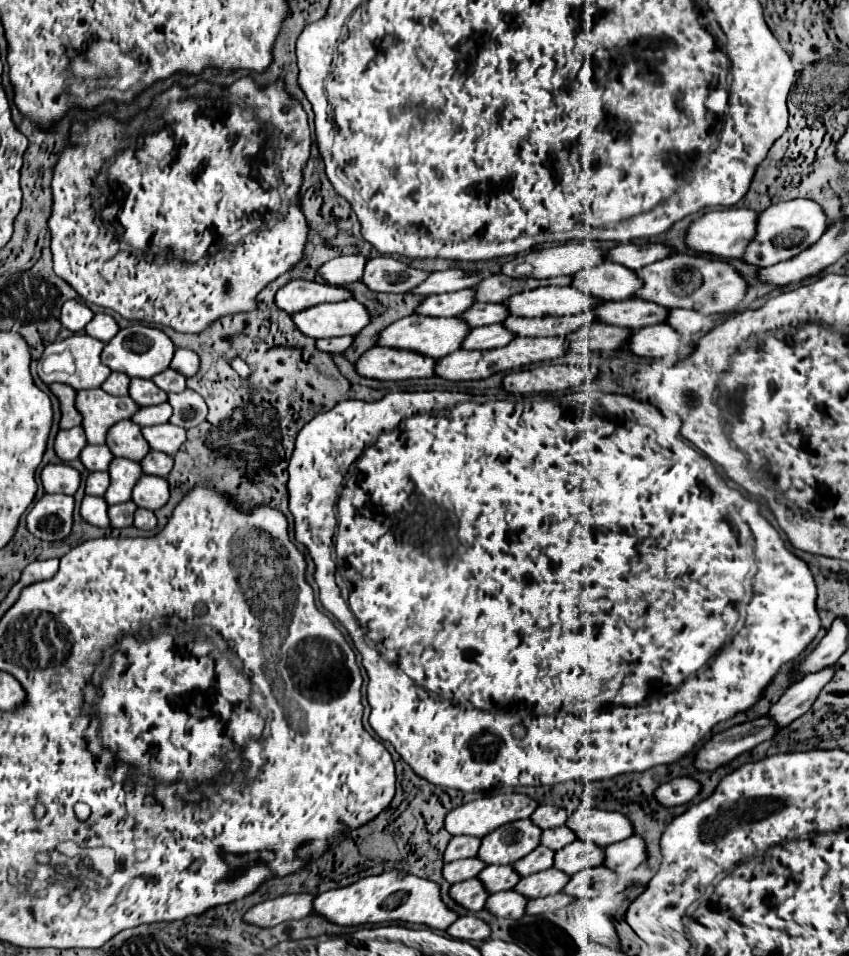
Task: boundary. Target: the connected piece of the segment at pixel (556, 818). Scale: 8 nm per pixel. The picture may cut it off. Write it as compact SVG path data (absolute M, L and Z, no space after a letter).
M540 805L530 819L540 829L552 829L552 827L560 827L560 825L566 823L568 811L562 809L562 807L554 807L554 805Z

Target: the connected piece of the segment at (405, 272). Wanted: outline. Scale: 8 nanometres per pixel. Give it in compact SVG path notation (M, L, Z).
M382 255L368 261L362 281L376 293L408 293L424 283L428 275L430 271L416 269L400 259Z

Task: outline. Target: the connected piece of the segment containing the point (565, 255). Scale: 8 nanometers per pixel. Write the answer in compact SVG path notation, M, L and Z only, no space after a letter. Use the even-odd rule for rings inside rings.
M580 241L580 243L564 243L556 247L548 247L542 251L532 251L524 257L516 257L514 261L506 263L502 267L502 273L516 277L516 265L520 261L532 263L534 273L532 277L544 279L544 277L558 277L558 275L574 275L580 269L586 267L596 267L606 259L606 251L598 249L590 241Z

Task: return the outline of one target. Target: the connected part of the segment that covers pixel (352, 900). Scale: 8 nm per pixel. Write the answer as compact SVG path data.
M398 869L364 877L342 889L326 891L314 899L314 911L338 925L408 921L408 923L422 923L442 931L446 931L458 919L458 915L452 909L448 909L446 903L442 901L438 883Z

